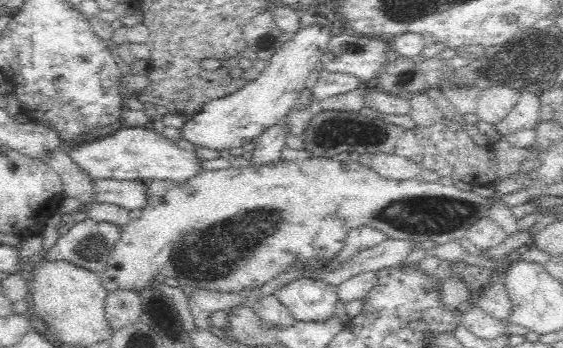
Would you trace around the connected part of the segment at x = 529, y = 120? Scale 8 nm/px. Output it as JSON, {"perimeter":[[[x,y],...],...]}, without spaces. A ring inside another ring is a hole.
{"perimeter":[[[527,88],[520,94],[513,110],[499,123],[496,124],[499,134],[511,134],[518,130],[535,128],[540,122],[541,99],[539,92]]]}

